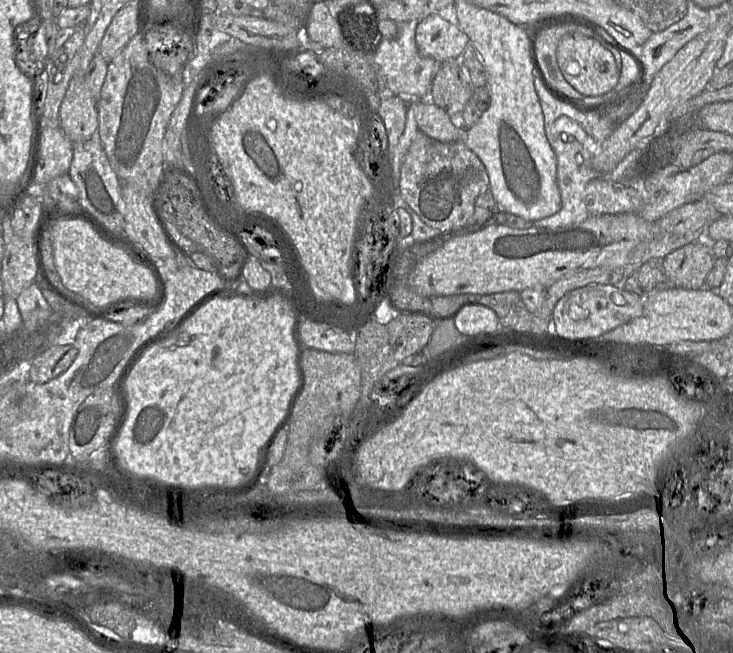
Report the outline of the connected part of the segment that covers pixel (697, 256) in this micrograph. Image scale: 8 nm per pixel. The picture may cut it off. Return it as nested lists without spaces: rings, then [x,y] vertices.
[[[693,241],[663,258],[665,273],[677,288],[697,290],[706,286],[707,276],[716,259],[710,243]]]

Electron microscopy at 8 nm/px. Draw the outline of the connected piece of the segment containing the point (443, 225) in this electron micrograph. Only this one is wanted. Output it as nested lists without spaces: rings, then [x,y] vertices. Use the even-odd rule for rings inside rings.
[[[420,130],[417,132],[402,165],[400,191],[407,204],[424,223],[442,232],[458,233],[456,229],[466,227],[471,219],[477,197],[487,190],[490,190],[487,170],[463,140],[441,142],[430,138]]]

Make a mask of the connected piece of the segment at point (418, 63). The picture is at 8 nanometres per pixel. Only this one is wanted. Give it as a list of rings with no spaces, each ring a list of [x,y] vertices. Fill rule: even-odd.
[[[419,20],[397,23],[398,34],[394,39],[382,37],[376,52],[371,55],[378,72],[378,93],[390,90],[404,101],[432,101],[432,81],[440,62],[420,53],[416,43],[416,28]]]

